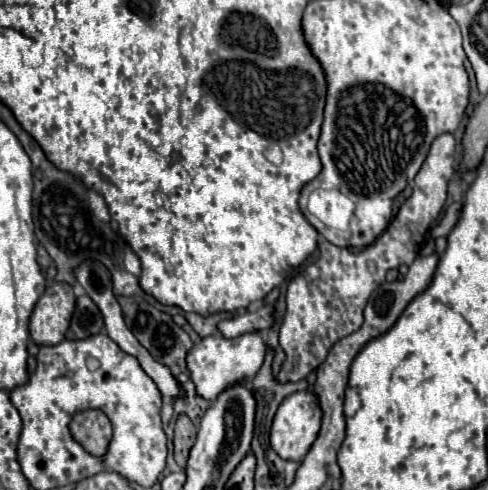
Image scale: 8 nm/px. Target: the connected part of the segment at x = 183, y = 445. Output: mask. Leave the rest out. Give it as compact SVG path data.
M180 414L174 428L174 460L180 468L186 466L186 456L196 440L196 428L186 414Z

